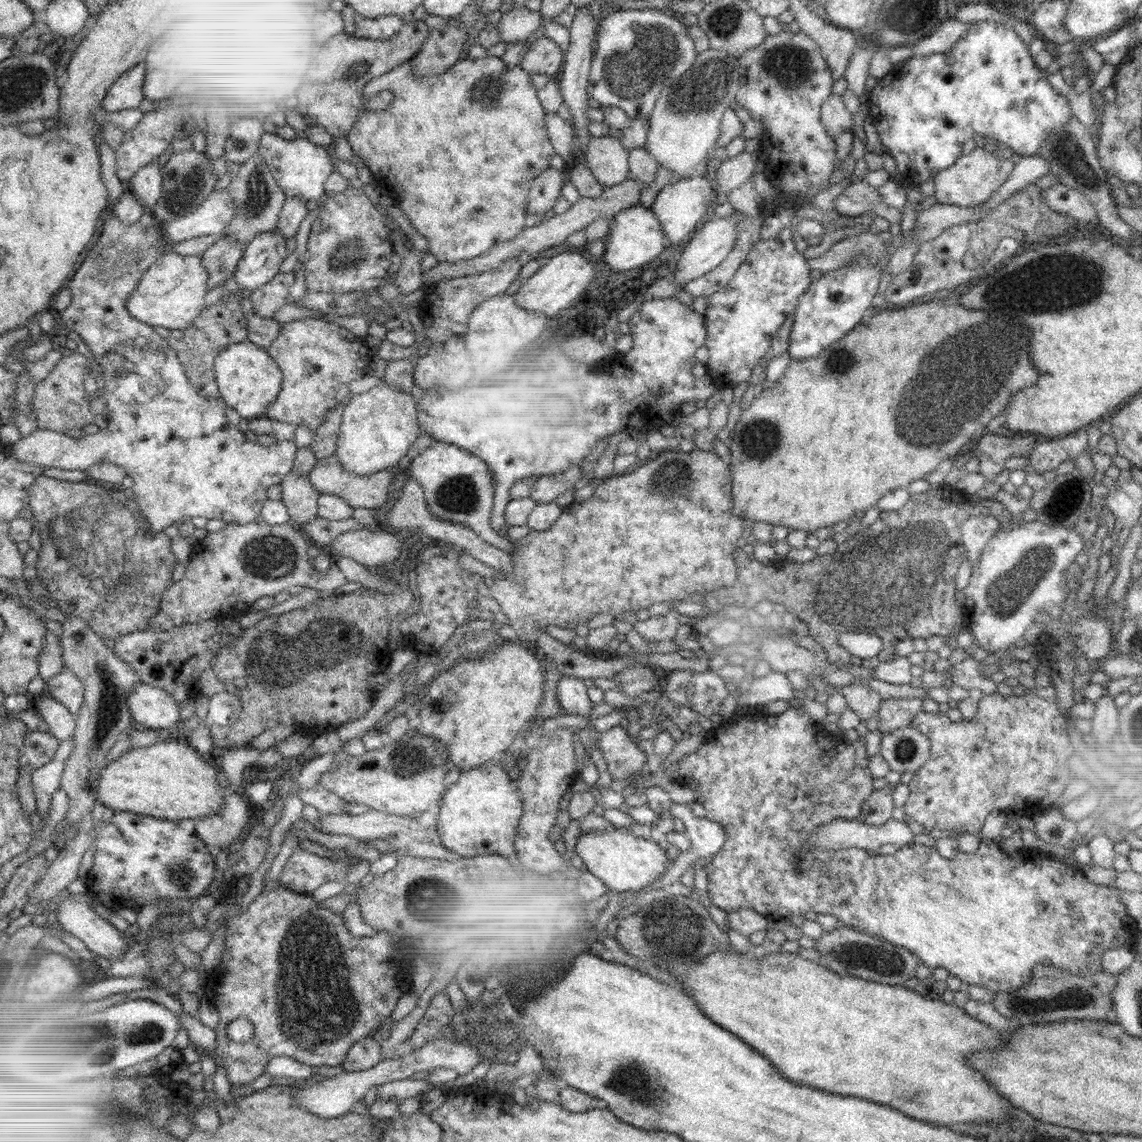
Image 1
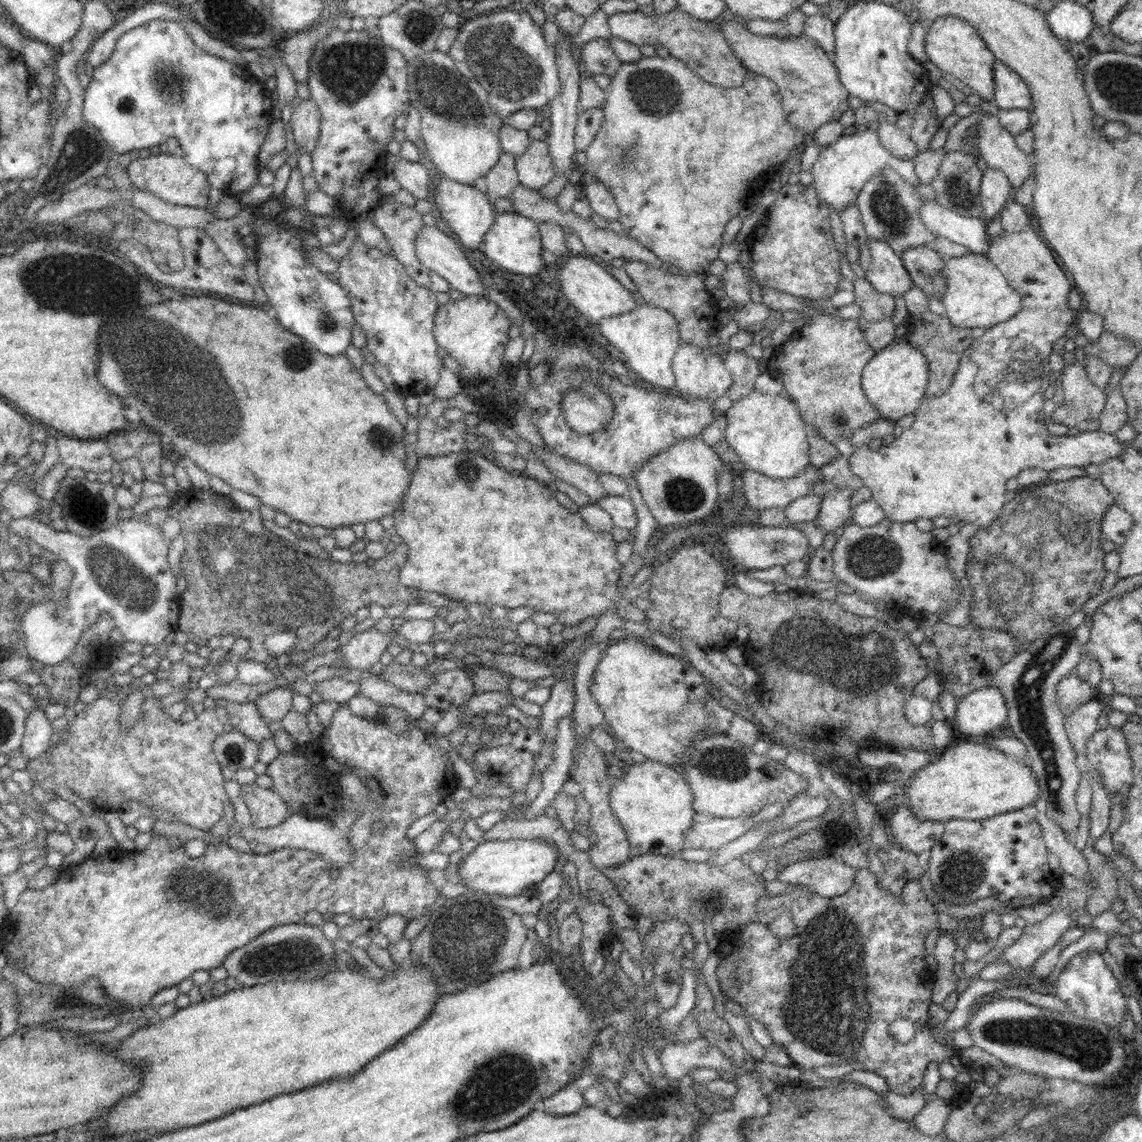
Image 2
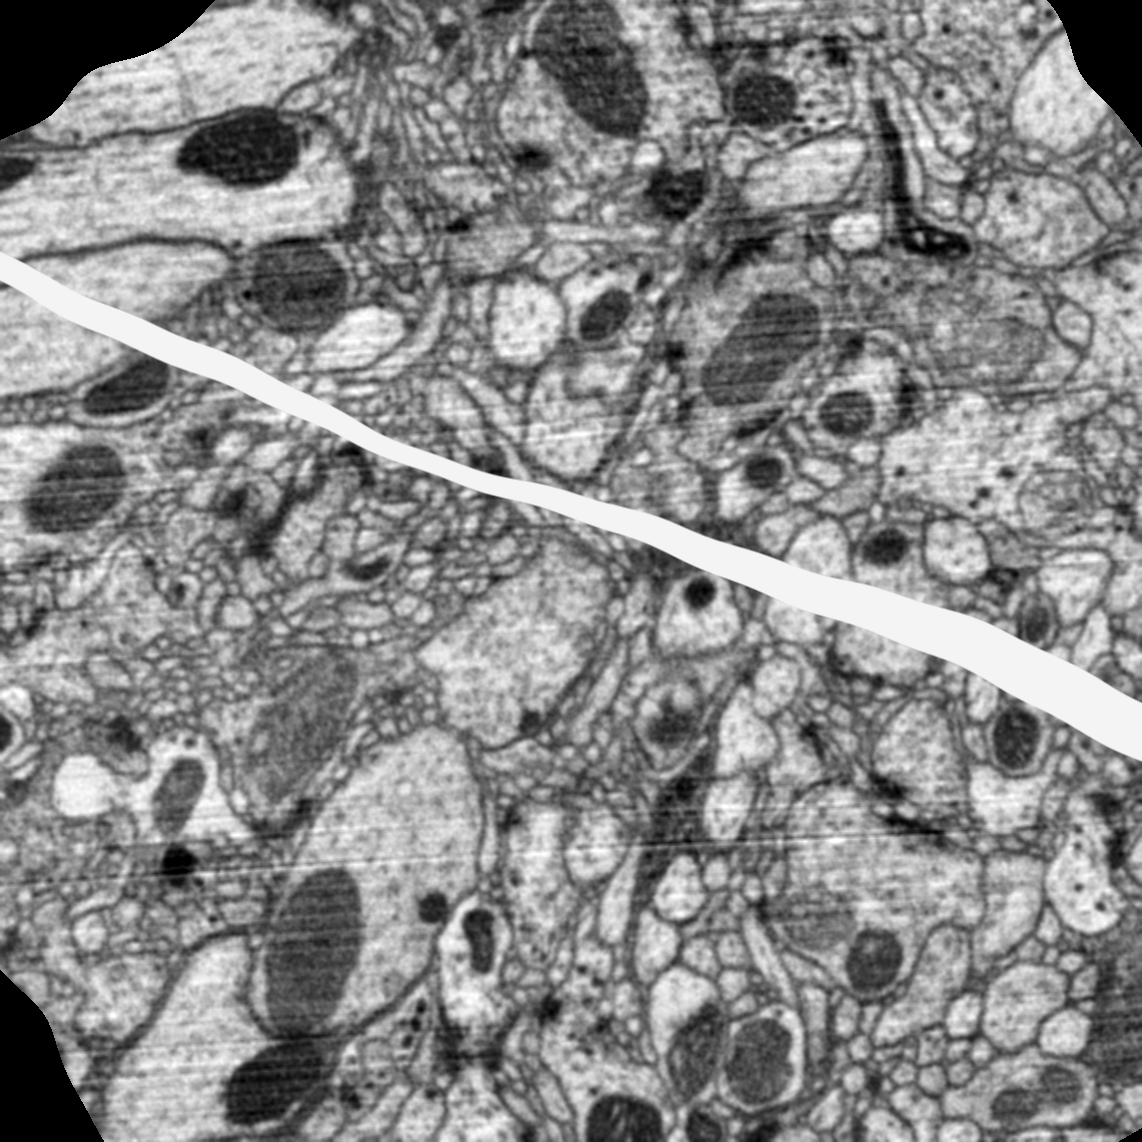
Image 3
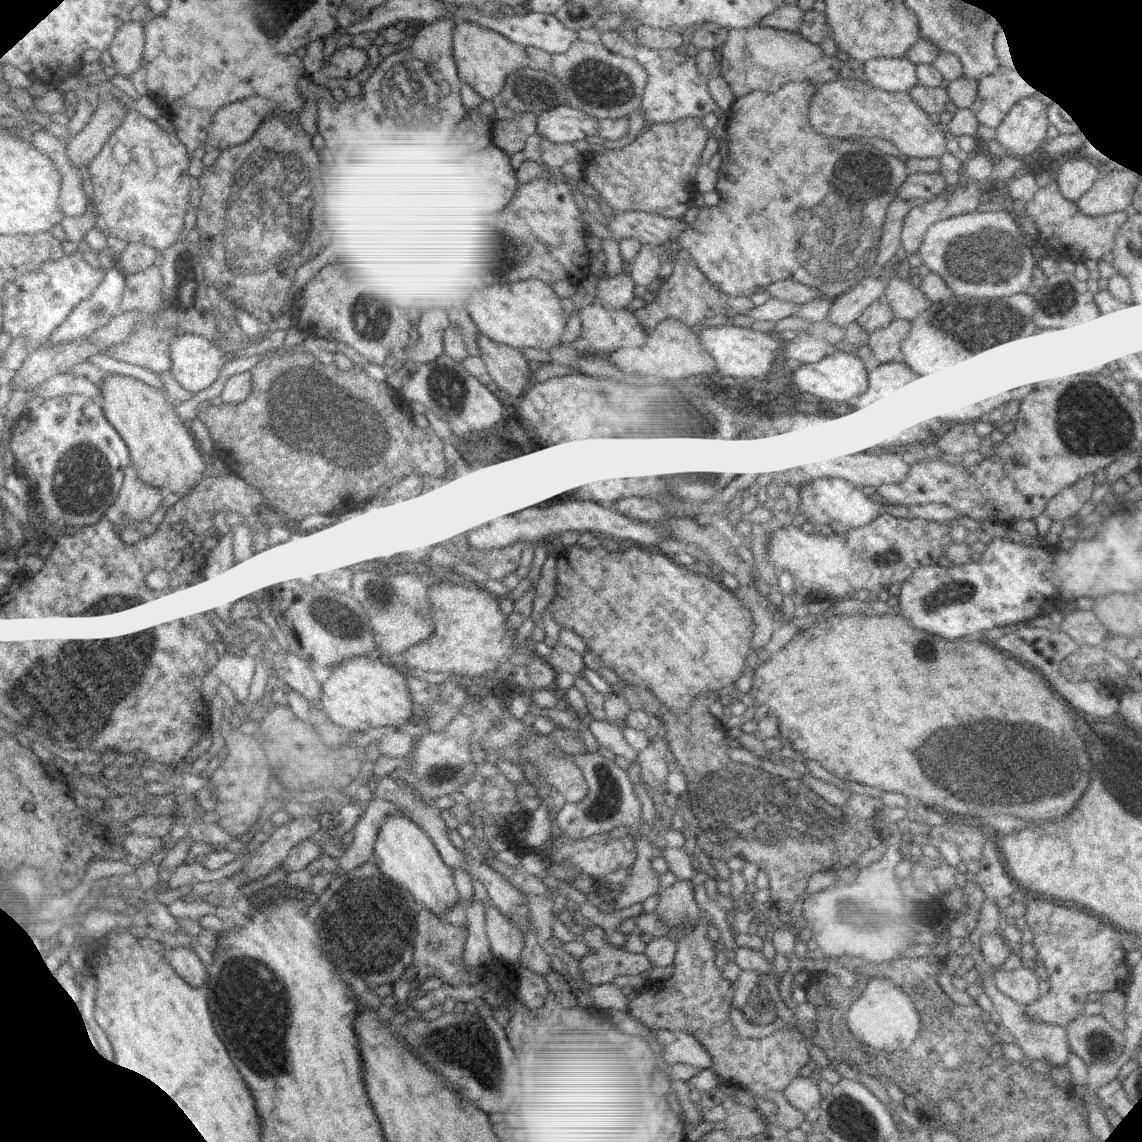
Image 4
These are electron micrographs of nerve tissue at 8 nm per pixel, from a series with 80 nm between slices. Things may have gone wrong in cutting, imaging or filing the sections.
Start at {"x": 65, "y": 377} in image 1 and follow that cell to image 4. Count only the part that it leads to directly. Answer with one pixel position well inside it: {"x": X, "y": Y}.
{"x": 348, "y": 62}

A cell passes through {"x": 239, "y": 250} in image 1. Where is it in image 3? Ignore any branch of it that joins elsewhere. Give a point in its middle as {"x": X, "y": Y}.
{"x": 1038, "y": 617}

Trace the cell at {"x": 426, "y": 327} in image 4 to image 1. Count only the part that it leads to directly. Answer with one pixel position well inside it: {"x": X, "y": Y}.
{"x": 300, "y": 495}

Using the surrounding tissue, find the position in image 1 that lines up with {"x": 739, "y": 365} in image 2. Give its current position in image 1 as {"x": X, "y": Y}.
{"x": 402, "y": 365}

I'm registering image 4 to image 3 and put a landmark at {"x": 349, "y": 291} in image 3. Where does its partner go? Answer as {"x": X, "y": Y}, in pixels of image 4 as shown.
{"x": 364, "y": 871}

